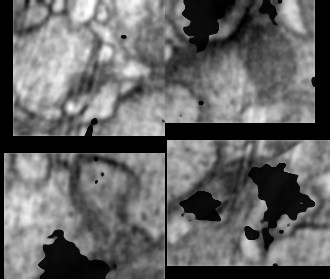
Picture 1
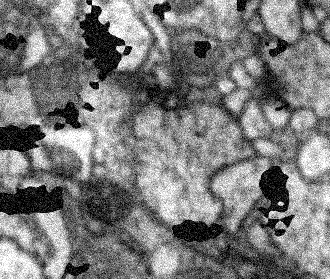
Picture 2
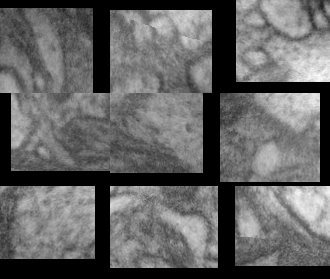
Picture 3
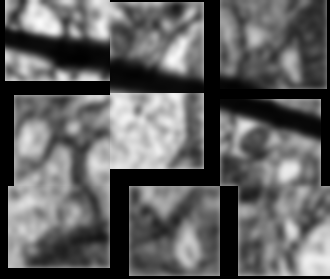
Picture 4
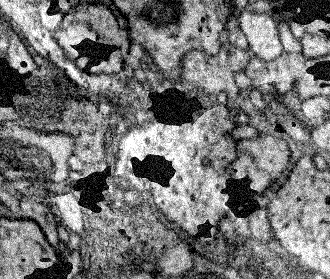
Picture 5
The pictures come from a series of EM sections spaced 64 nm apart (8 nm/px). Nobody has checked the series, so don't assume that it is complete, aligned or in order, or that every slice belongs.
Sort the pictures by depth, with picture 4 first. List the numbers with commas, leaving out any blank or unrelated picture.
4, 1, 2, 3, 5

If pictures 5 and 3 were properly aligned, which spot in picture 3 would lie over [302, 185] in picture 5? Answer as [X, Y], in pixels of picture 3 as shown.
[161, 96]

